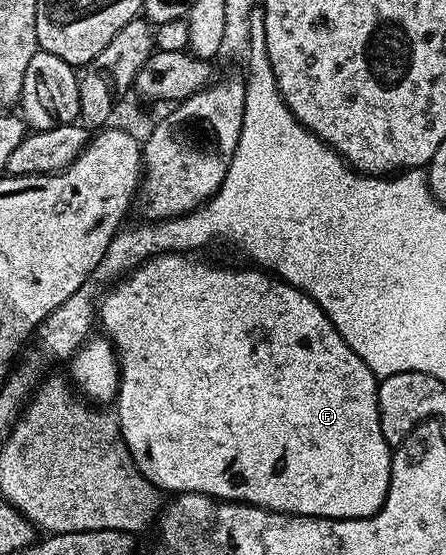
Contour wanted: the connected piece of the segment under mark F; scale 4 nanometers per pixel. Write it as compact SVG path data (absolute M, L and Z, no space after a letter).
M170 249L138 262L132 271L116 280L100 296L99 323L105 326L104 334L113 344L119 360L115 414L121 424L121 436L129 447L135 466L162 492L198 491L200 495L211 495L222 501L251 503L291 515L365 519L385 503L393 478L394 452L385 439L381 424L378 376L355 354L349 340L338 333L337 326L310 295L306 295L300 287L293 287L253 267L220 267L217 263L208 263L193 255L180 255L176 249Z

